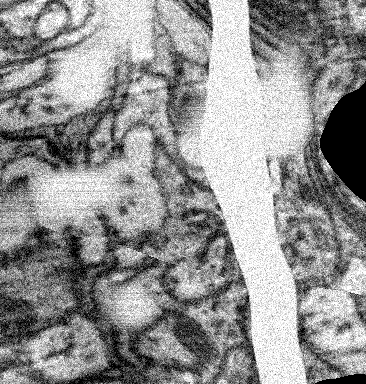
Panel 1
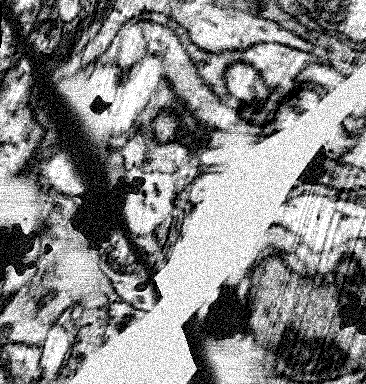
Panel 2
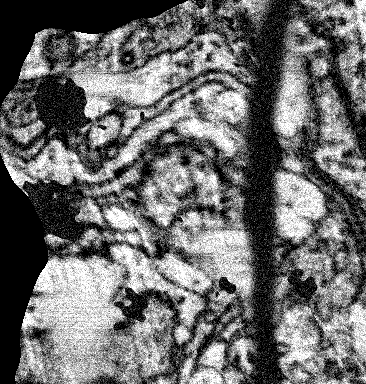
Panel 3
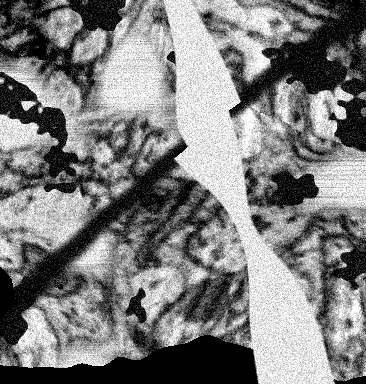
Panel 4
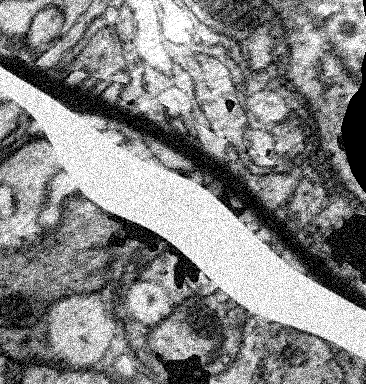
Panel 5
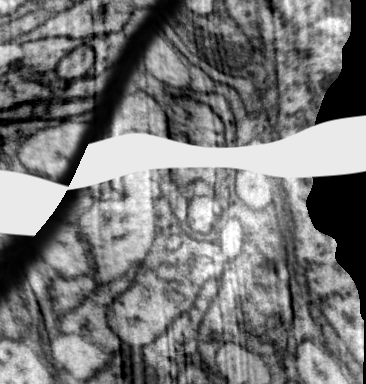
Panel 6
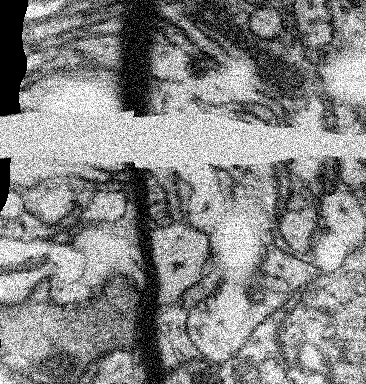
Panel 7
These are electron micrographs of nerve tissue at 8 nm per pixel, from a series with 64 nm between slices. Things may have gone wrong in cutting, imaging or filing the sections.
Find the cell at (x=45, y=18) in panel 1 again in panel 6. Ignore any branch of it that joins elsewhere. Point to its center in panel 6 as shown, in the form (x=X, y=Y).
(x=76, y=65)

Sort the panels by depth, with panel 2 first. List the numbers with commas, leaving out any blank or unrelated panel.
2, 4, 3, 7, 5, 6, 1

